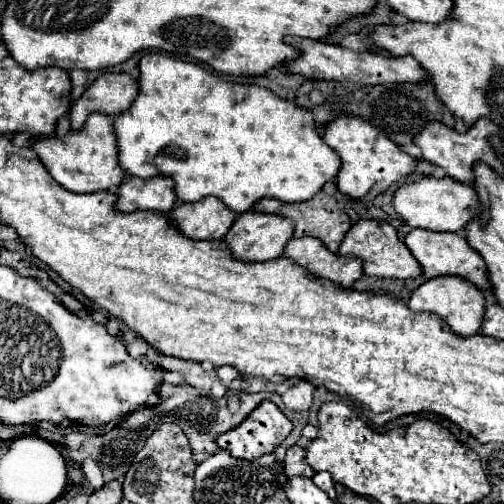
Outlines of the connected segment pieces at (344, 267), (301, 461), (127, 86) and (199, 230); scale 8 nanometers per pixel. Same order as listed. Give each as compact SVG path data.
M312 237L290 239L284 247L284 257L298 263L314 277L330 279L342 287L352 287L352 283L362 275L362 261L330 253L322 241Z
M292 445L288 451L286 451L286 459L284 459L284 469L286 469L286 475L288 477L312 477L314 475L314 469L306 463L306 451L298 445Z
M104 73L70 107L70 129L78 131L90 113L118 115L136 99L138 87L128 73Z
M204 197L194 203L178 203L168 217L184 237L208 241L222 239L234 223L236 213L226 209L218 197Z

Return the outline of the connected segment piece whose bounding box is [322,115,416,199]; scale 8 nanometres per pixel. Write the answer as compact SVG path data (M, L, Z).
M350 115L336 117L326 125L322 139L342 159L336 185L340 193L350 195L352 199L362 199L378 181L382 181L380 189L386 189L392 181L398 181L398 177L412 173L416 165L414 157L402 153L394 141L384 137L376 127L372 127L368 121L362 121L360 117L350 117Z

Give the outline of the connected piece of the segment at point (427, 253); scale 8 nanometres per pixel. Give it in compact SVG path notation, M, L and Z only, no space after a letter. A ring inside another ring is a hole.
M412 229L402 237L402 241L412 251L416 261L422 265L424 279L432 279L438 275L458 275L468 279L480 289L490 289L490 285L486 285L486 265L482 265L482 257L478 257L478 253L474 253L474 249L466 245L462 233L438 233L426 229Z

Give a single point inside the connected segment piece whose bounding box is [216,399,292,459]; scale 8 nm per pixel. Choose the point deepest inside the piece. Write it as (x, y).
(266, 427)

